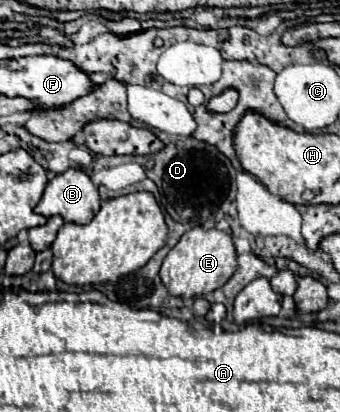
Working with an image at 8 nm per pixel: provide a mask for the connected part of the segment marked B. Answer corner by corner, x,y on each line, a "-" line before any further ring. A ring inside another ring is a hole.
67,170
57,174
45,188
41,202
35,206
37,214
45,218
63,216
65,222
89,224
99,212
101,198
97,186
83,170

